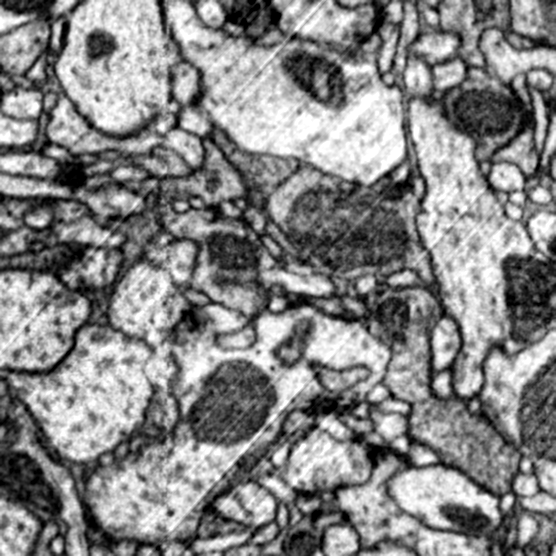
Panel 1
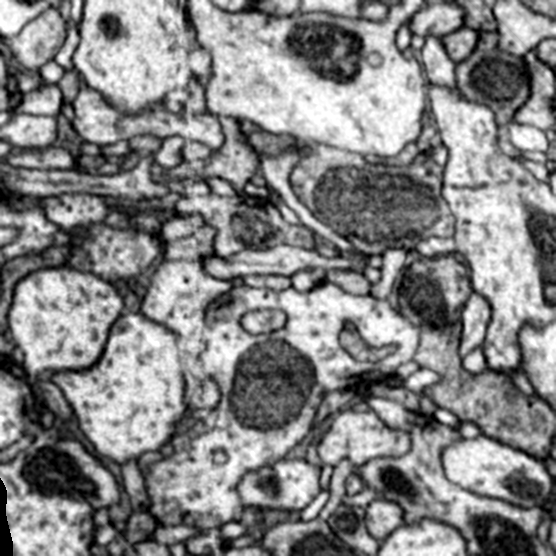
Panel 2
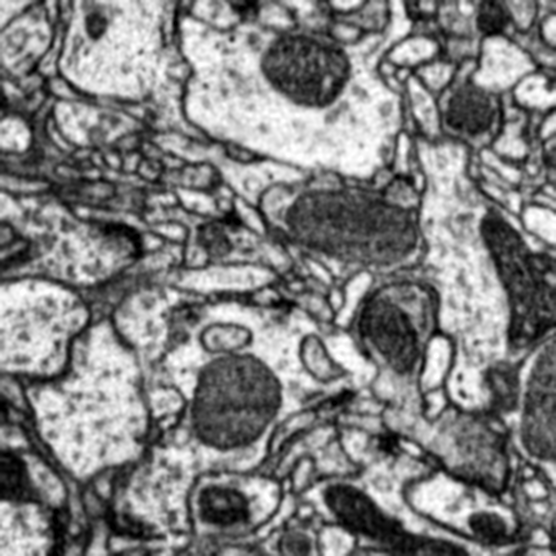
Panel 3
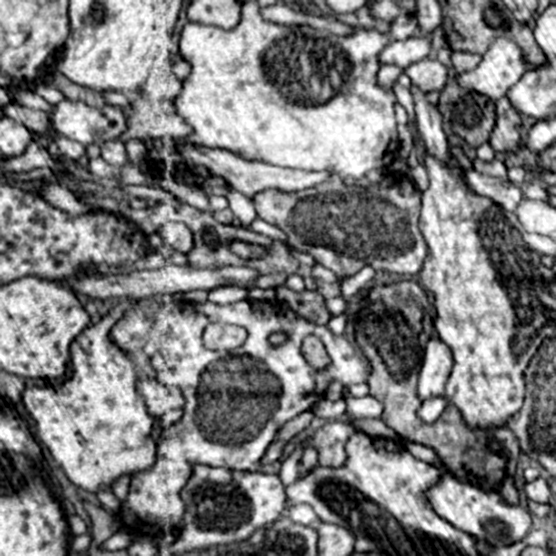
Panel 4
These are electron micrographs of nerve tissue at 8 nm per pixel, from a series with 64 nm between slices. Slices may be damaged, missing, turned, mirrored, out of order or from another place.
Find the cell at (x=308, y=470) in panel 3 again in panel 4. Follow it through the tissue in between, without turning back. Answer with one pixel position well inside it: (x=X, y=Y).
(x=308, y=462)

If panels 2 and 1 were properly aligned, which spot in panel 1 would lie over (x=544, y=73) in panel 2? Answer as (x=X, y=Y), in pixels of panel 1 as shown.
(x=525, y=109)

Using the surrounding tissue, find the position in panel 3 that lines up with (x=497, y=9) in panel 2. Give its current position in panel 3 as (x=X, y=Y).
(x=482, y=42)

